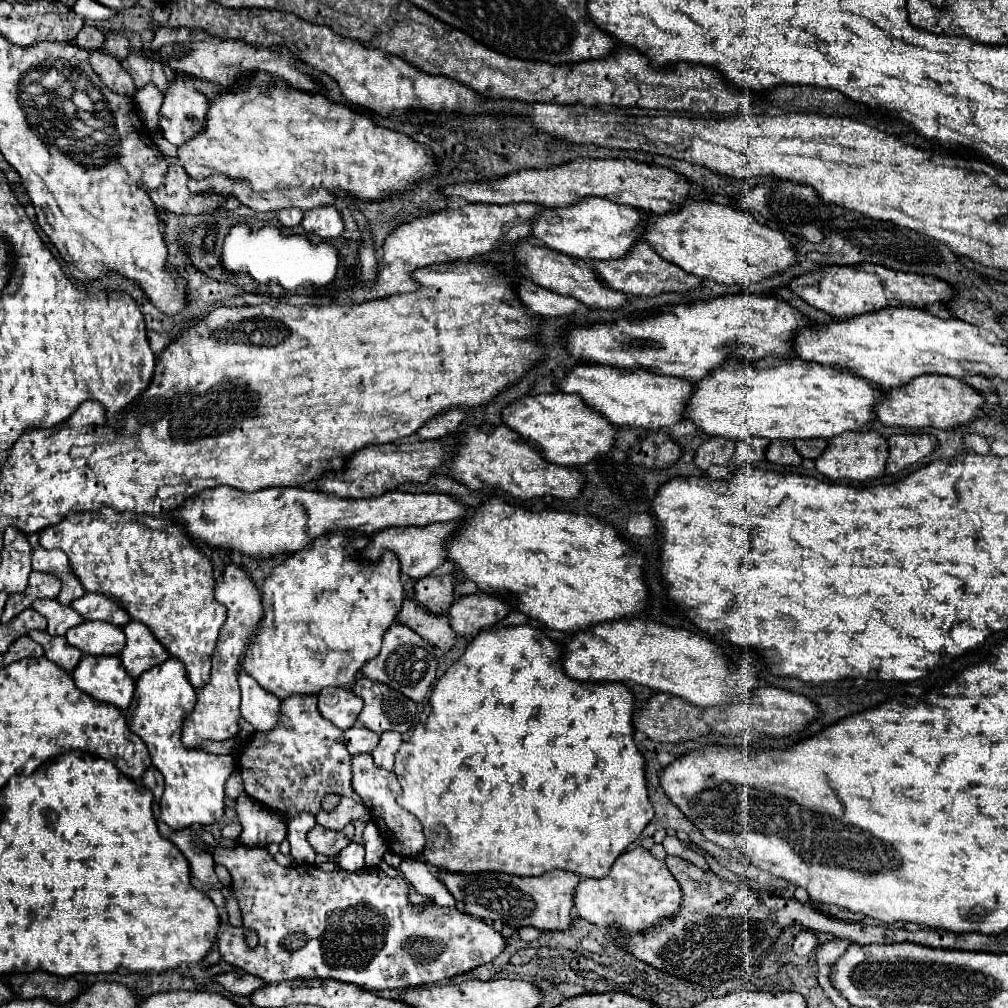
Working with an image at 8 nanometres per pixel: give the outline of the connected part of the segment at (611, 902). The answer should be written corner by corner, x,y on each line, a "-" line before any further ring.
636,846
618,856
606,878
582,880
574,894
574,908
580,918
600,928
616,926
626,934
642,934
658,926
662,920
678,916
682,908
682,888
664,862
656,860
642,846

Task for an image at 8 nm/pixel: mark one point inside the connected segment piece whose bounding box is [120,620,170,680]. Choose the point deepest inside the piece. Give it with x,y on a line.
142,651

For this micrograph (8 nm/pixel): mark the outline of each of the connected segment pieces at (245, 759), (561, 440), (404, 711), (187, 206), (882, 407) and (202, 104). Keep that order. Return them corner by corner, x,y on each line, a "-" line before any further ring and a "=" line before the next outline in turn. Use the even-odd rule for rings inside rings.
290,696
282,700
282,716
276,728
254,734
238,760
246,794
270,810
282,812
286,820
302,812
316,816
328,792
352,796
352,756
346,752
342,730
322,718
316,702
318,698
314,696
=
564,392
524,396
502,408
502,422
530,442
530,446
538,450
546,462
560,466
586,464
598,454
606,454
612,448
616,434
616,428
590,406
586,408
578,394
=
358,678
352,690
364,700
364,708
358,716
360,726
376,734
384,734
388,730
406,734
412,730
416,720
416,704
410,698
368,678
=
170,164
164,176
164,184
160,188
148,188
152,202
174,214
202,214
216,210
224,204
224,196
216,192
194,194
188,190
190,176
178,164
=
924,374
914,378
910,384
902,388
880,390
878,400
874,404
876,418
884,426
904,426
904,428
956,428
960,424
970,422
976,416
976,410
982,406
982,396
964,384
958,378
942,376
942,374
=
176,72
170,78
170,88
164,92
160,108
160,130
174,146
184,144
190,136
202,130
206,114
206,96
196,88
186,86
186,76

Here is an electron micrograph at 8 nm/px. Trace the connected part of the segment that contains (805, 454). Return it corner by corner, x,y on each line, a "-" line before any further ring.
822,438
796,440
796,442
794,442
794,448
798,450
798,454
800,454
802,458
812,458
812,460
816,460
816,458
822,454
822,450
826,448
826,440
822,440

